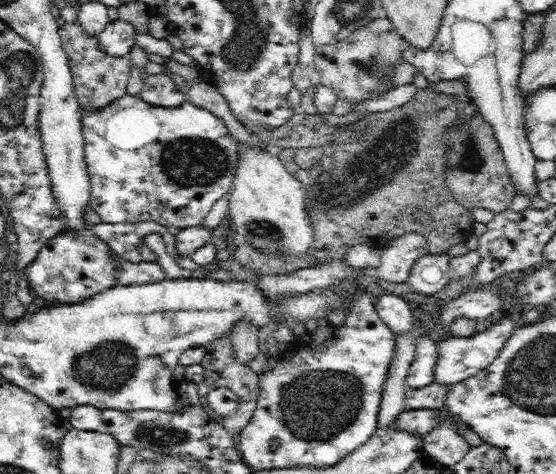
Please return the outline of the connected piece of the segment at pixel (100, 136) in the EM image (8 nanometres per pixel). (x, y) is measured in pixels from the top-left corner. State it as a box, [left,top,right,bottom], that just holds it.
[79,94,239,230]

